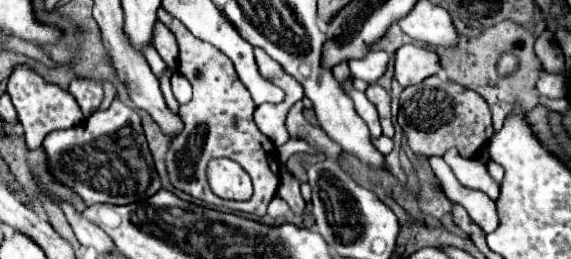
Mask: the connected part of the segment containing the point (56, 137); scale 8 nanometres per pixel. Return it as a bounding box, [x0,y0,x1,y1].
[43,98,161,206]

